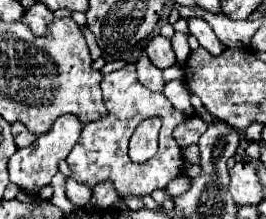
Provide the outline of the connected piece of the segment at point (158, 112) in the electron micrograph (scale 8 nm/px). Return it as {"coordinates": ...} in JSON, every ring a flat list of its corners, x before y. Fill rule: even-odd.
{"coordinates":[[127,64,121,70,113,70,109,74,103,74,101,92,103,92,105,106,109,106,109,112,105,118,99,118,95,122,85,124,83,134,79,138,79,144,67,156,67,164,73,172,73,178,79,184,85,184,87,188,95,188,97,184,109,180,121,200,145,198,153,190,165,188,183,170,183,162,185,162,183,150,177,146,177,142,173,138,173,130,177,124,185,122,187,116,183,112,179,112,169,102,169,98,165,94,151,92,143,84,139,84,133,64],[153,116,159,116,163,120,161,134,159,134,159,150,145,164,133,164,127,154,129,138,131,138,133,130,145,118,153,118]]}

